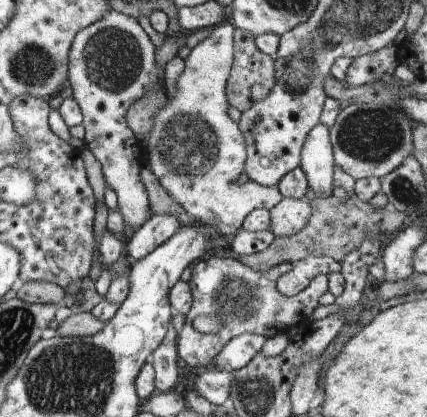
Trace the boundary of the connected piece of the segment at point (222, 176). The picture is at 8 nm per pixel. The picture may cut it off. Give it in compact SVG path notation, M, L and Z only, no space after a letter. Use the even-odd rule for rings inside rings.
M222 23L204 39L191 49L185 59L182 74L176 79L176 95L167 98L166 105L154 118L152 131L146 139L148 147L148 166L158 177L162 187L182 205L190 217L204 225L218 229L220 234L230 238L243 227L244 219L257 208L266 208L270 211L283 198L278 185L266 187L252 181L238 183L244 161L246 161L246 143L241 127L228 115L227 82L231 77L231 70L235 61L234 24Z

